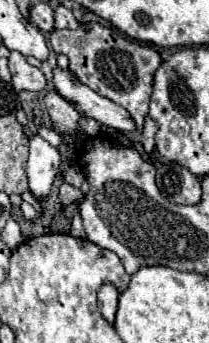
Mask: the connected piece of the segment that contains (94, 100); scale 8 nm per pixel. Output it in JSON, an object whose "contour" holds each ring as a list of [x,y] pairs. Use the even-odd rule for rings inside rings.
{"contour":[[[54,68],[54,88],[64,100],[74,104],[82,116],[92,118],[98,124],[114,130],[134,130],[134,120],[122,106],[96,94],[92,88],[82,84],[70,70]]]}

